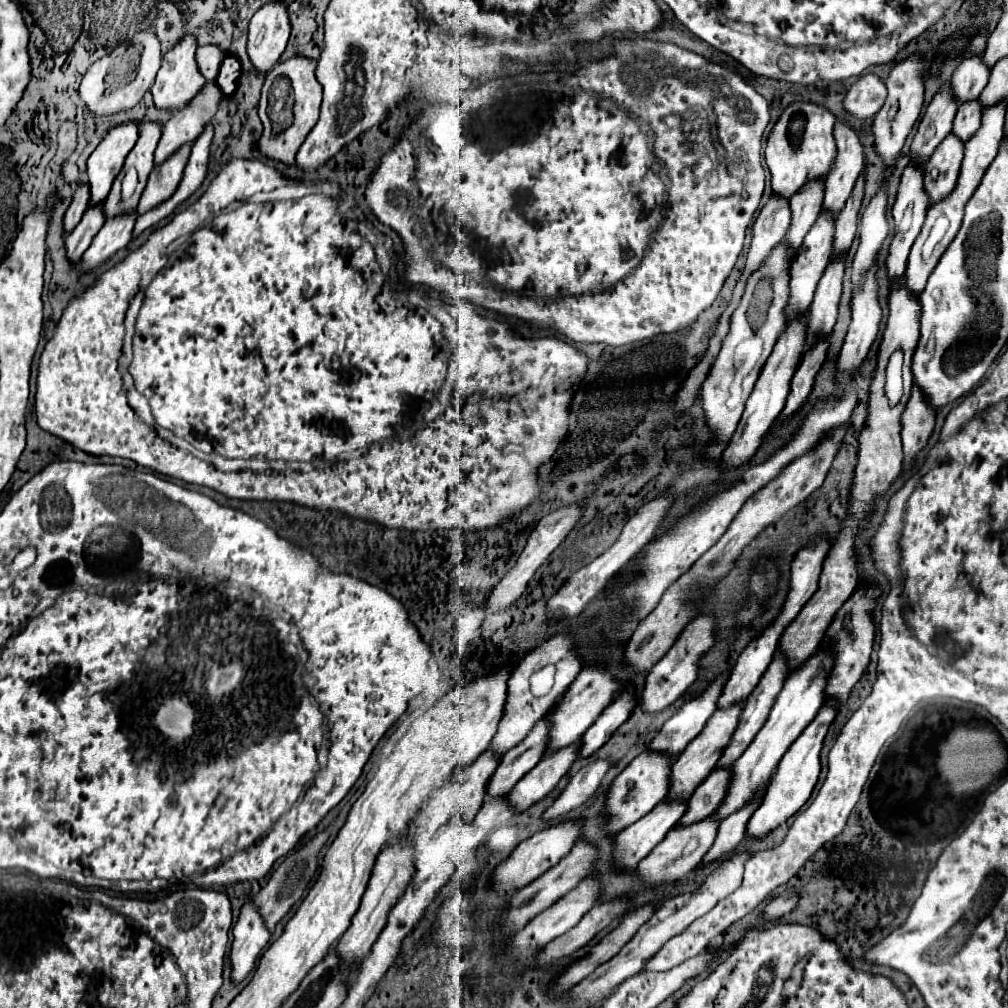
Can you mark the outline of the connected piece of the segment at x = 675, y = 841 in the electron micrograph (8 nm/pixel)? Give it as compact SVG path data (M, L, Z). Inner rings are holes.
M708 815L698 823L692 825L674 825L668 835L664 837L664 841L654 847L654 851L650 851L648 857L644 857L638 865L638 875L650 883L664 883L664 881L676 881L684 875L688 875L700 861L702 857L708 853L708 849L712 847L716 833L718 833L718 817L716 815Z

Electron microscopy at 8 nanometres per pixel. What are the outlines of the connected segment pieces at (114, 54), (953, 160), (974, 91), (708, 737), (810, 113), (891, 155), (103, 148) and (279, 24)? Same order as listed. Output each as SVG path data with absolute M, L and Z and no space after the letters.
M146 29L136 35L132 43L128 43L128 49L124 51L124 43L120 43L116 49L112 49L106 57L96 61L88 73L82 79L80 85L80 99L86 103L86 109L94 115L114 115L120 111L128 111L134 105L138 105L146 91L150 91L154 77L160 69L162 53L160 43L152 29Z
M950 133L934 151L930 163L924 167L924 191L930 197L930 205L940 203L954 191L962 157L964 145L956 135Z
M970 57L964 59L952 77L952 97L956 99L958 105L966 103L966 101L974 101L978 99L978 95L982 93L982 87L986 87L986 79L990 77L990 71L986 71L986 67L982 67L982 57Z
M740 701L728 709L718 709L710 717L710 721L704 725L700 735L696 739L692 739L688 743L688 747L680 753L680 757L676 759L676 763L672 767L672 785L670 785L668 799L674 799L674 795L692 795L692 791L698 787L698 783L702 783L702 779L706 779L706 775L710 775L710 771L716 767L718 759L722 757L722 751L728 747L734 729L738 727L738 719L744 711L744 703L746 701Z
M796 101L788 105L788 109L780 115L774 125L768 143L766 143L766 165L770 169L770 185L772 193L790 199L796 195L808 181L826 179L834 167L836 159L836 143L834 143L834 115L820 105Z
M906 59L900 65L896 65L892 69L892 73L886 79L886 89L888 89L888 97L882 105L882 109L876 113L874 121L872 121L872 137L874 137L874 151L880 157L884 169L892 167L896 157L900 155L904 141L910 133L910 129L914 127L920 111L922 111L922 103L924 103L924 83L922 83L922 75L918 77L918 59Z
M122 123L112 129L98 149L88 159L88 183L90 183L90 203L88 207L100 205L110 187L120 173L126 155L134 149L138 141L138 123Z
M282 1L264 5L250 21L248 31L248 57L254 69L262 75L274 69L280 55L286 49L290 37L288 9Z

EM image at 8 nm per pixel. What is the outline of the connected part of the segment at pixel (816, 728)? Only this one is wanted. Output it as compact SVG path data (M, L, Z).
M828 697L824 701L824 705L820 707L816 719L802 731L802 735L796 739L796 743L792 743L792 747L786 751L786 755L782 757L782 761L778 763L776 775L770 779L768 789L764 793L764 801L758 807L758 811L754 811L750 823L748 823L748 835L752 837L762 837L768 831L776 829L780 823L784 823L790 815L798 813L798 809L808 801L816 781L818 781L818 773L820 773L820 749L822 749L822 741L826 737L826 731L830 727L830 723L834 721L838 709L836 709L836 699Z

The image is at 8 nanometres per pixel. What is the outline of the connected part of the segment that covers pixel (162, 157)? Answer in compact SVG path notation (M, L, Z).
M212 81L206 85L206 91L202 91L202 95L198 95L190 107L186 107L186 111L172 115L170 121L162 127L162 137L154 151L154 165L162 165L182 145L196 139L202 133L202 127L214 117L220 99L222 91L218 91L218 85Z

